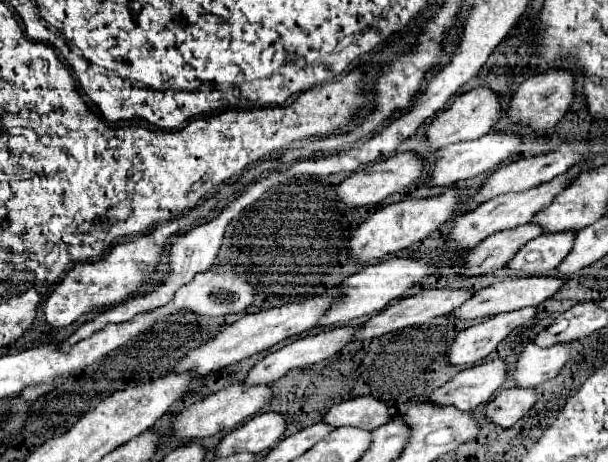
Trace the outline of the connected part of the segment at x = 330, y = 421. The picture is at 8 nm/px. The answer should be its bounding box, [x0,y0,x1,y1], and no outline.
[324,397,388,429]

